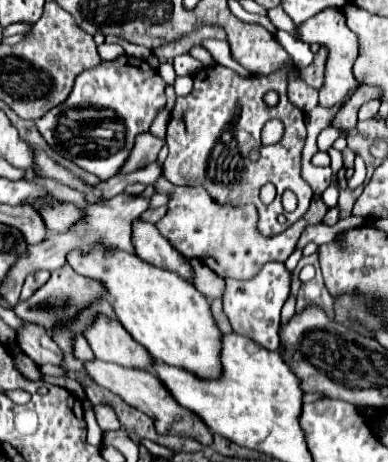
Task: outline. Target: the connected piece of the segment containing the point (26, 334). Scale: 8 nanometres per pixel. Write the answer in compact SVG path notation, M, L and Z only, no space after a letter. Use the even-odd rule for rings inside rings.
M24 322L16 330L16 342L18 342L20 350L24 354L28 354L36 364L46 364L48 362L48 364L60 366L60 362L62 362L60 348L52 342L48 332L38 324Z

